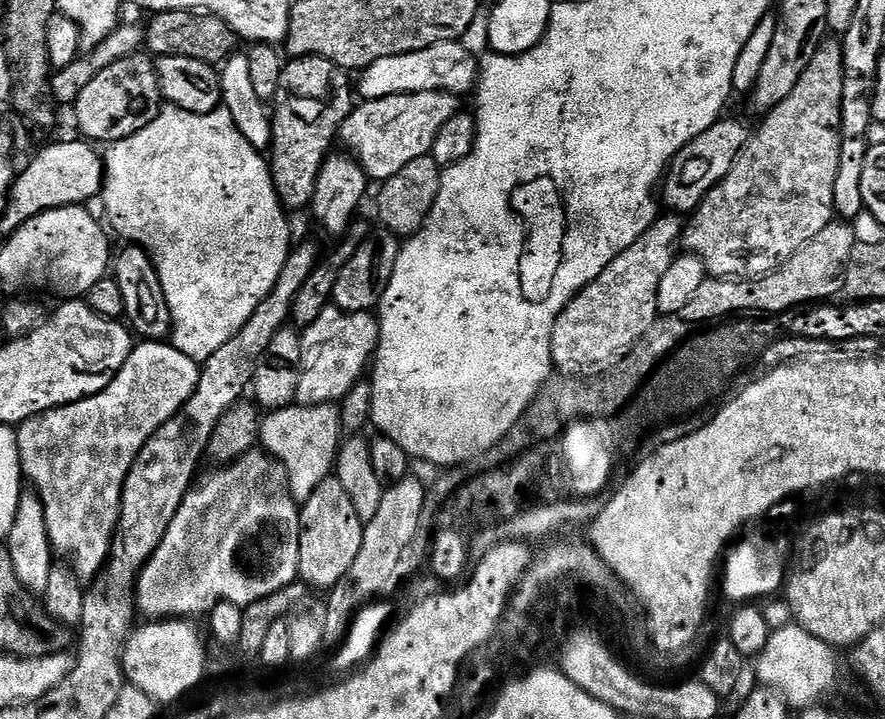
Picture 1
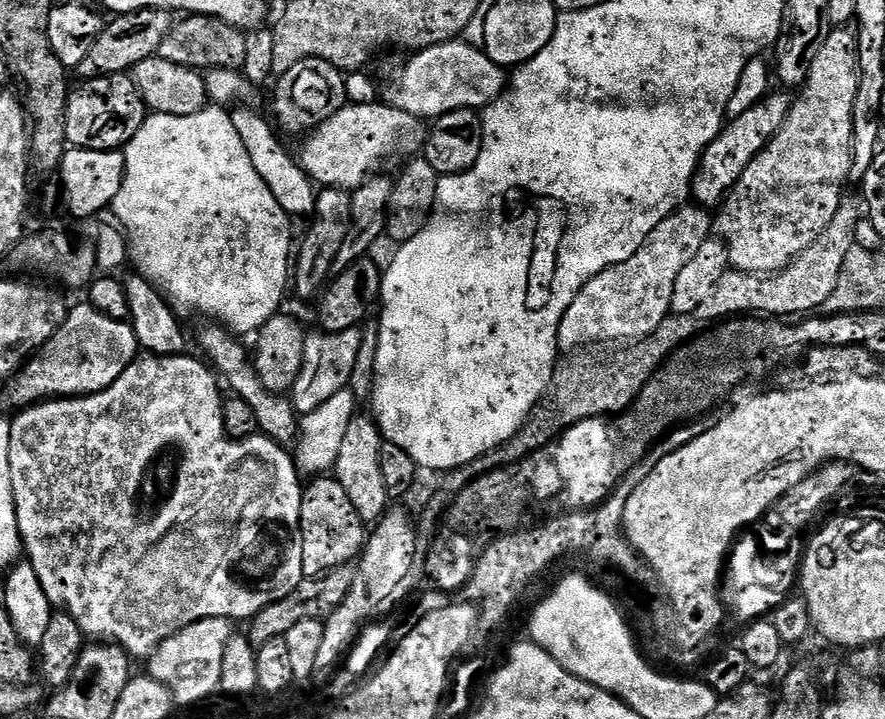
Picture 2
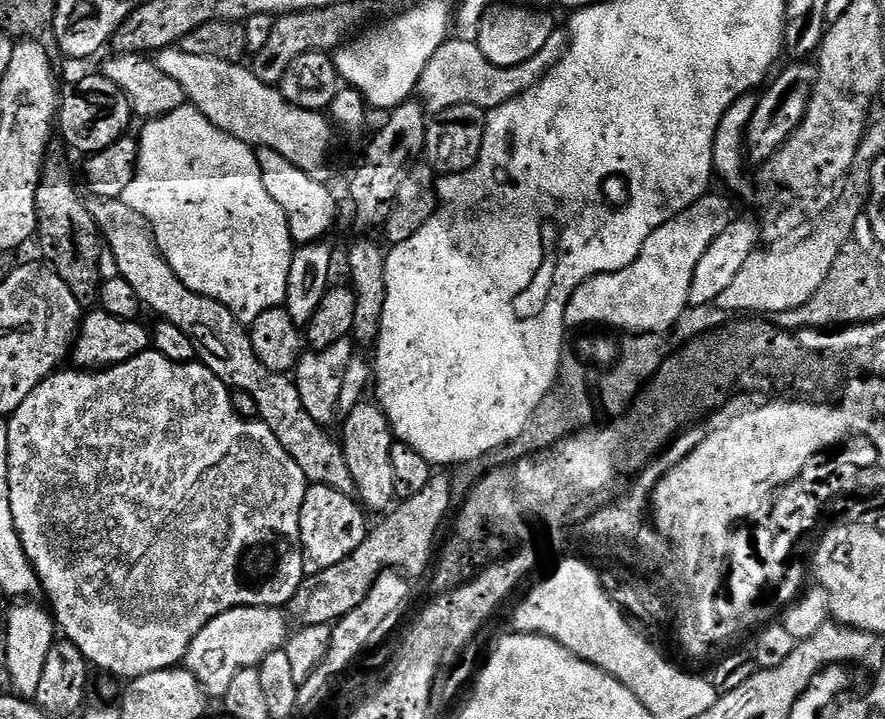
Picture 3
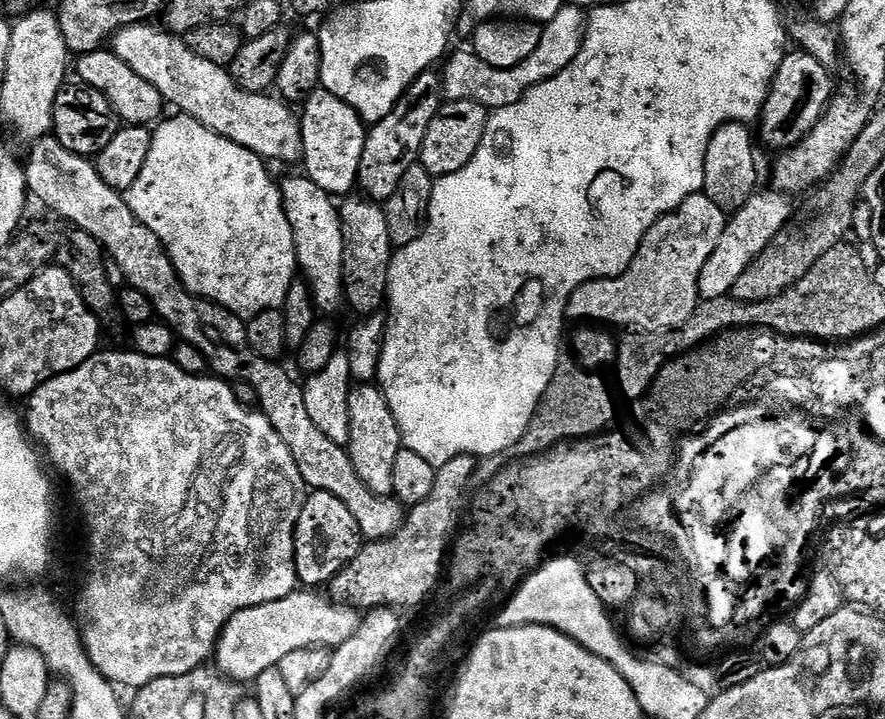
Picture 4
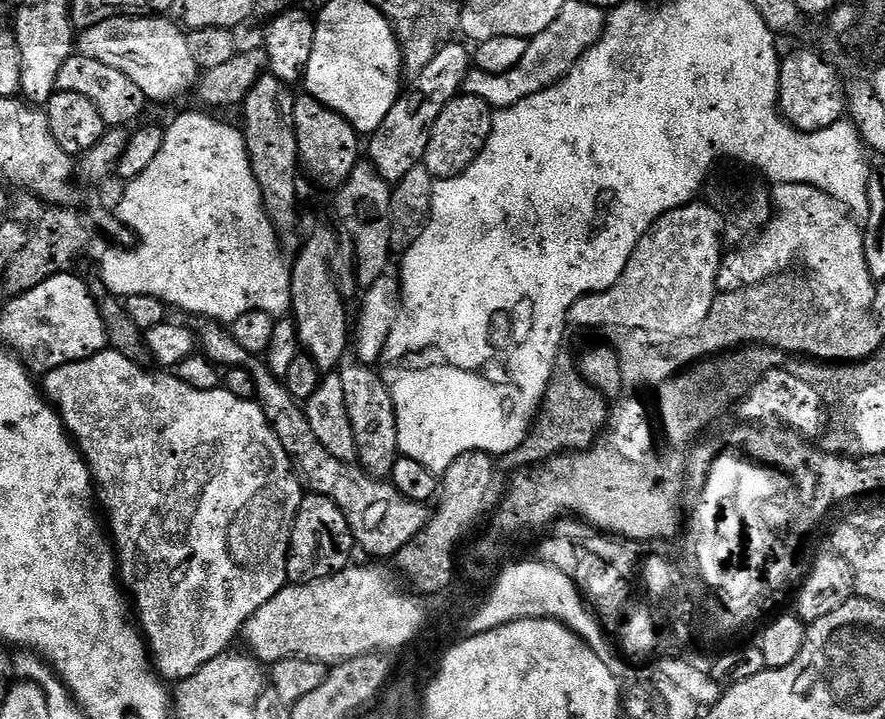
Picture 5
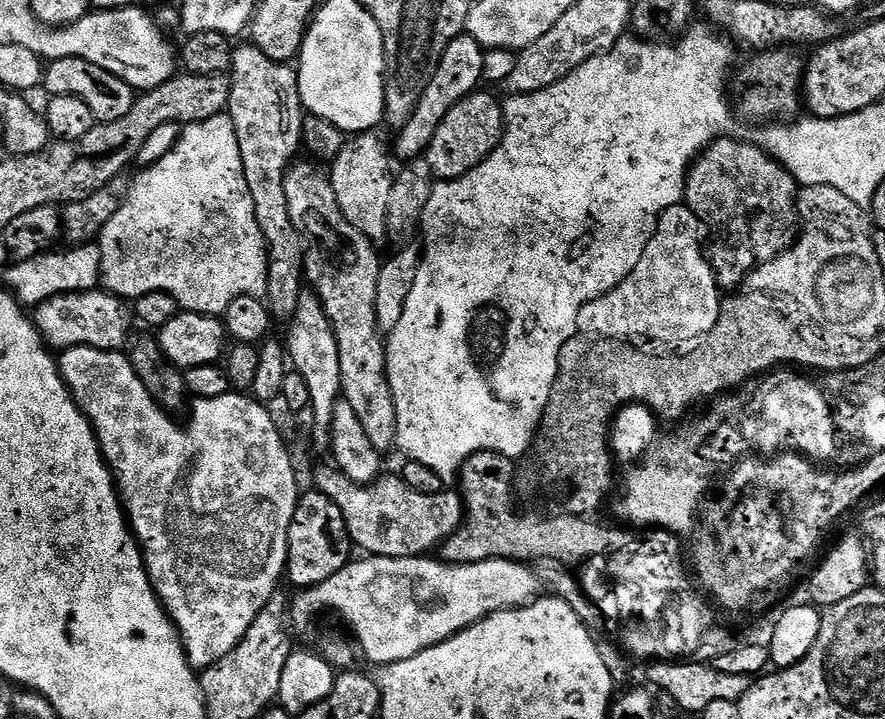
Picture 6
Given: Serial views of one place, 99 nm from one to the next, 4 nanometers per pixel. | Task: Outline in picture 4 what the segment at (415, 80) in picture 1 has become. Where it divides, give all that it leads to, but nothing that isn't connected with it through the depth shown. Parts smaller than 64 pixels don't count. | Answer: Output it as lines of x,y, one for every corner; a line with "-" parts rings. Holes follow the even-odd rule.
565,6
554,19
543,25
544,33
538,42
538,50
534,50
534,54
530,54
526,62
509,68
490,66
482,62
482,58
478,58
472,50
453,51
442,64
445,97
448,100
473,100
489,110
518,102
524,97
526,90
554,78
562,70
566,70
566,66
574,62
574,58
578,58
578,50
584,41
585,23
585,9

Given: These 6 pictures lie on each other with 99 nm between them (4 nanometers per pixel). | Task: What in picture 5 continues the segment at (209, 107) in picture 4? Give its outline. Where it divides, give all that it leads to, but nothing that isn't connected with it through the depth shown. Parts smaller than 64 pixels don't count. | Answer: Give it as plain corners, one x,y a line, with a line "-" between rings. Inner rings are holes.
160,14
151,16
115,16
106,22
98,22
98,26
83,29
78,36
79,55
94,58
98,62
106,62
106,66
114,66
114,70
122,70
130,82
142,90
145,101
176,100
198,84
198,69
190,54
190,46
185,29
179,23
171,24
168,18

